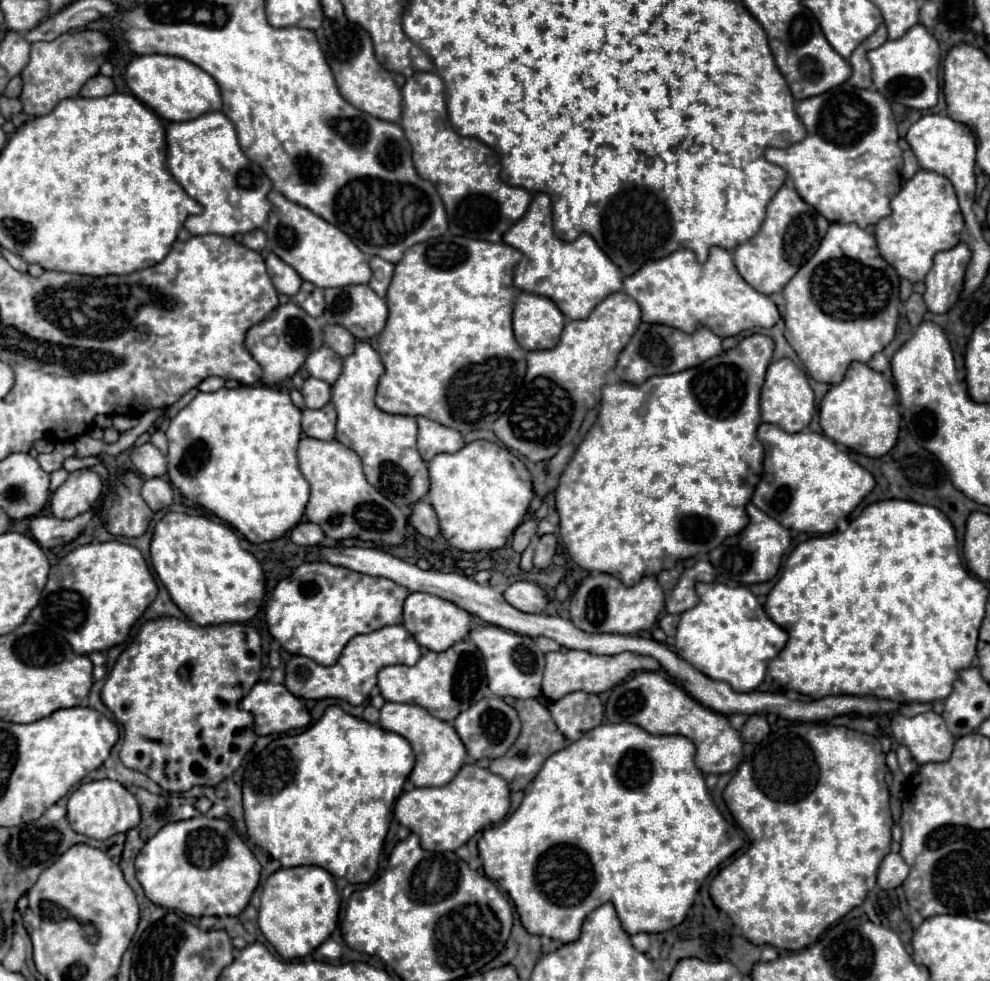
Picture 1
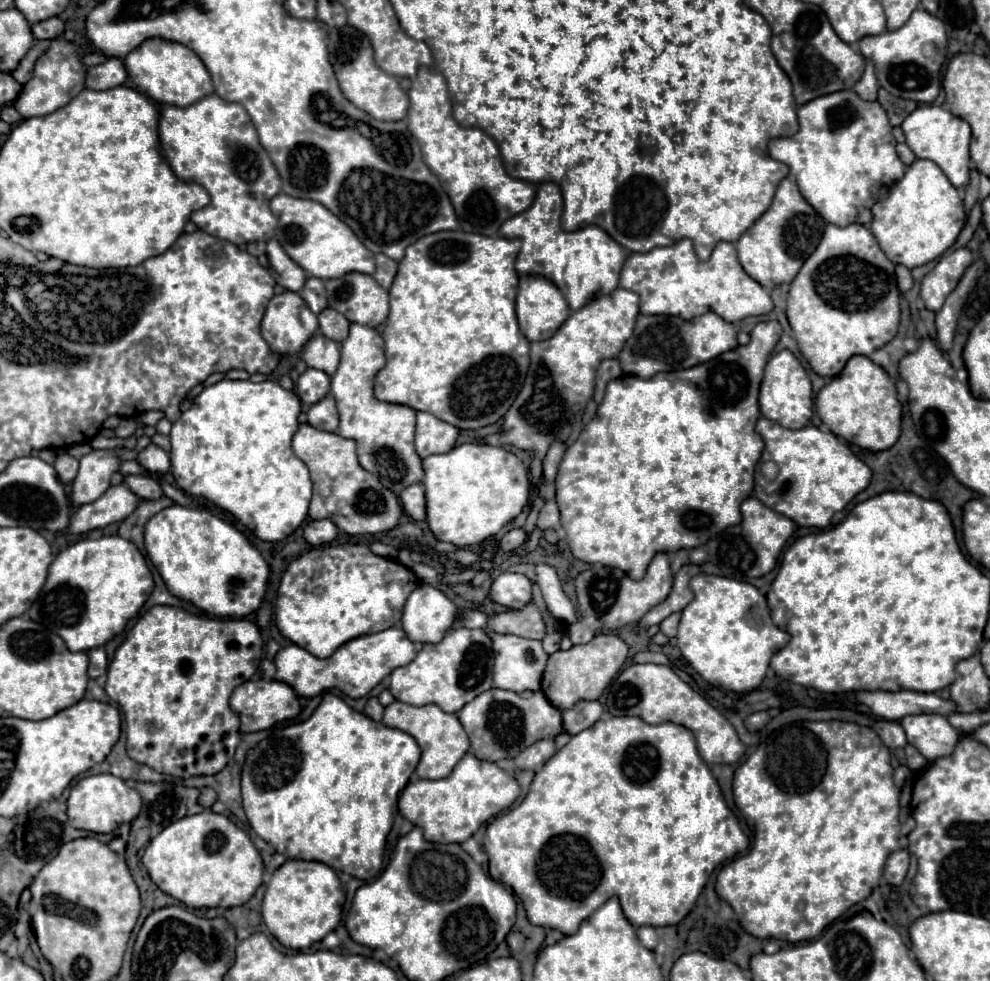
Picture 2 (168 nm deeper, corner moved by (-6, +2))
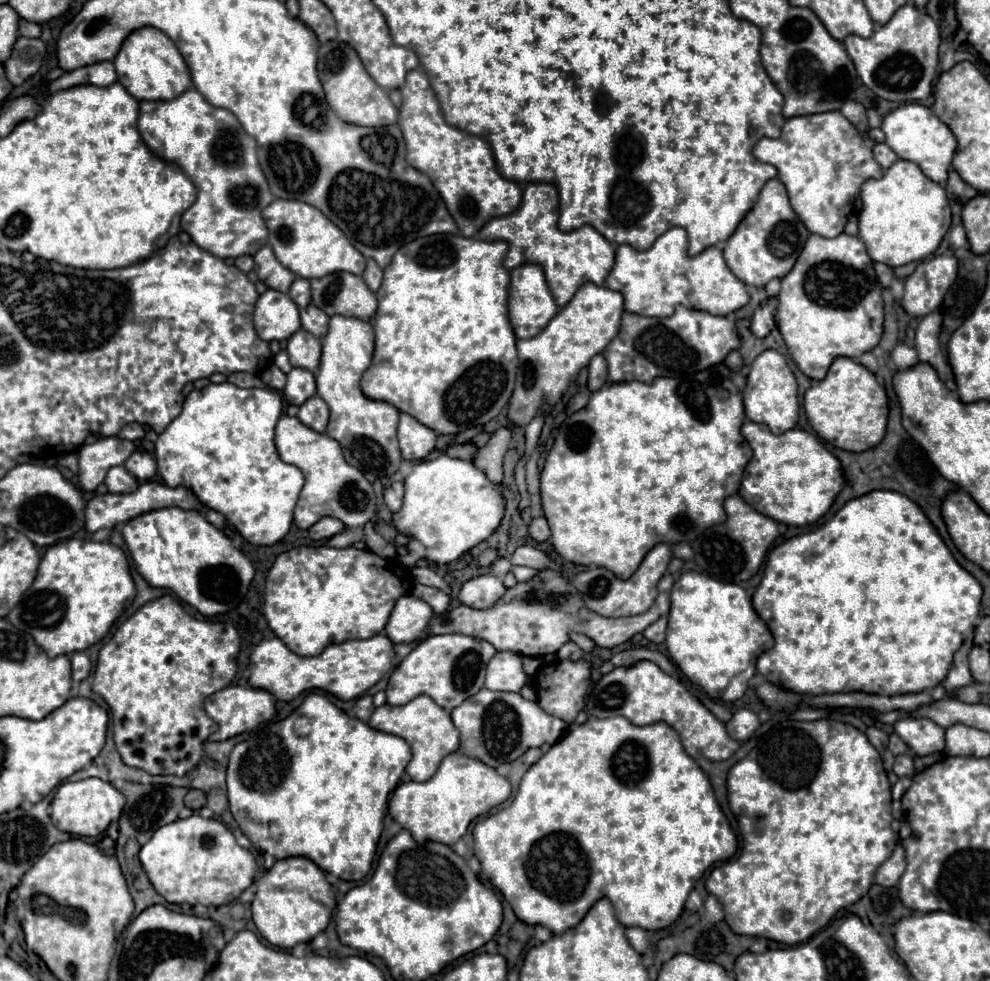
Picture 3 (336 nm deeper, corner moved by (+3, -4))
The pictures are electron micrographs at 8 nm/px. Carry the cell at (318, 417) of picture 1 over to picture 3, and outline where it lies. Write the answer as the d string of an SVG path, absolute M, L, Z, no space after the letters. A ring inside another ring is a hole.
M313 396L313 398L309 398L309 400L299 408L297 418L299 418L305 426L313 428L315 432L325 432L327 422L329 422L329 408L327 408L327 404L325 404L319 396Z

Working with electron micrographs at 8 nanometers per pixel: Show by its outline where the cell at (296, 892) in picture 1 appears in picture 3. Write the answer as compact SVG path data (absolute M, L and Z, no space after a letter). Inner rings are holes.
M285 858L277 860L271 870L257 884L253 900L253 922L259 934L273 946L291 950L301 942L313 940L323 932L331 920L335 908L335 894L325 878L325 872L309 858Z

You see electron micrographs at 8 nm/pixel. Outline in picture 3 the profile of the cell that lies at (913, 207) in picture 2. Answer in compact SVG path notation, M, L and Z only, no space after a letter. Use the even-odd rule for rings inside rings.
M897 160L883 174L883 178L867 180L861 188L861 202L863 206L859 212L859 238L865 242L867 254L871 256L873 262L881 262L891 268L905 266L909 262L917 262L933 254L951 226L951 210L949 210L945 188L929 180L921 172L921 168L909 160Z

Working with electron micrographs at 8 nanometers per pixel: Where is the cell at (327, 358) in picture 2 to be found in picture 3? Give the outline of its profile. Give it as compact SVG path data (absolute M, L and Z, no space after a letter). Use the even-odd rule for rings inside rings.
M299 330L287 340L287 354L295 368L307 368L309 372L315 372L315 368L319 368L319 338Z

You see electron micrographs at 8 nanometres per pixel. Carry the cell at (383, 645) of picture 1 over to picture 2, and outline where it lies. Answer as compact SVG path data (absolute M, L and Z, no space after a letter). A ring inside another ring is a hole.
M392 626L388 630L350 640L342 644L330 658L324 658L324 660L312 656L310 652L306 652L304 648L296 644L280 648L274 656L274 664L276 664L274 680L292 686L292 690L298 696L306 696L306 698L318 696L330 688L338 688L350 698L362 698L376 684L380 684L380 680L386 674L390 674L394 668L406 666L408 662L412 662L412 658L416 658L414 644L406 638L404 630L400 630L398 626Z

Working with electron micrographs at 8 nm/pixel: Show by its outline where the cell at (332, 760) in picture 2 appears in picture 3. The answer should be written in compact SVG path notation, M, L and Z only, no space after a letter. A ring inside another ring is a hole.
M311 692L289 718L257 728L249 740L233 748L227 766L231 814L253 846L273 858L305 856L321 870L357 882L371 870L389 794L397 788L409 760L411 748L403 738L373 730L367 722L347 716L325 695Z

